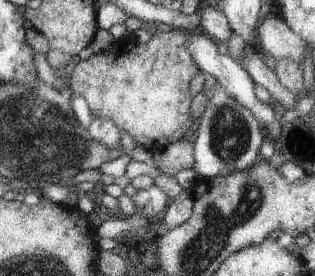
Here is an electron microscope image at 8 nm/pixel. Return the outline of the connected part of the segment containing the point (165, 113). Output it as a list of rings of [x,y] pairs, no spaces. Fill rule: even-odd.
[[[165,27],[161,28],[159,31],[153,31],[150,39],[144,43],[137,41],[134,36],[115,40],[107,51],[92,53],[87,59],[79,60],[75,63],[70,74],[70,99],[73,99],[74,96],[85,98],[93,118],[111,120],[118,130],[125,131],[135,143],[139,143],[139,145],[142,145],[142,147],[147,150],[163,150],[167,145],[177,141],[177,139],[185,133],[185,129],[189,127],[189,99],[191,99],[191,97],[189,97],[187,83],[189,83],[189,79],[199,71],[198,63],[195,62],[195,59],[191,57],[190,51],[187,50],[187,39],[189,39],[191,35],[193,35],[193,32],[190,32],[189,30],[177,30],[176,28]]]

